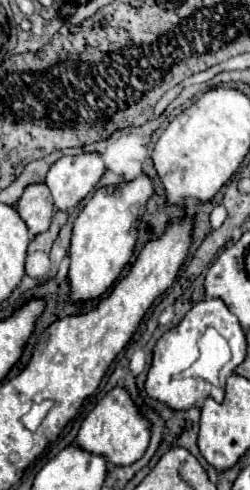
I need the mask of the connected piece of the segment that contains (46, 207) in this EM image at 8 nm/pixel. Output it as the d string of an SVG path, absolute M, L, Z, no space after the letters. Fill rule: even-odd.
M44 182L30 184L24 190L24 194L20 198L18 214L26 222L32 236L48 230L50 220L54 216L54 202L52 202L52 194Z

